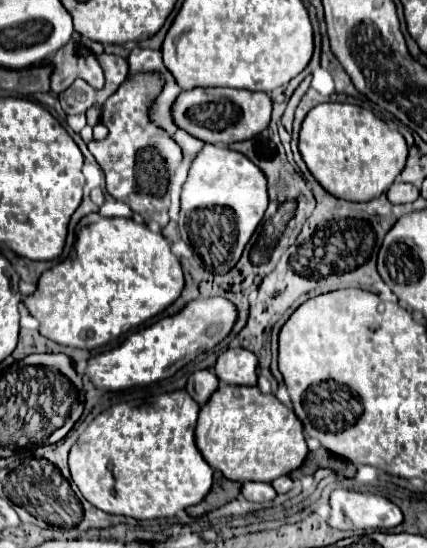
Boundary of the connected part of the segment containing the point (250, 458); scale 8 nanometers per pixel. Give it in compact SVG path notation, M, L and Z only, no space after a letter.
M220 385L218 391L208 399L208 403L200 409L198 425L196 425L196 443L202 457L216 469L222 471L226 479L246 483L246 481L274 481L282 475L298 469L306 455L308 445L304 439L304 427L296 413L288 409L284 403L276 399L272 393L262 393L258 387L242 387L242 385Z

